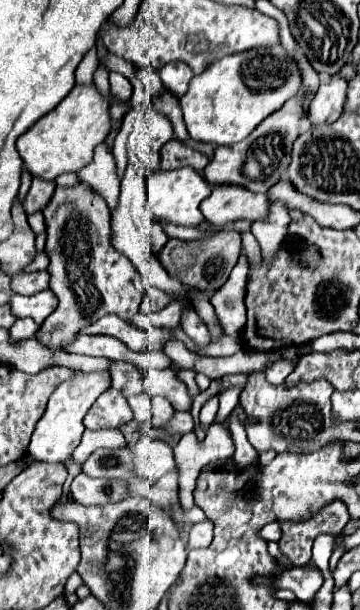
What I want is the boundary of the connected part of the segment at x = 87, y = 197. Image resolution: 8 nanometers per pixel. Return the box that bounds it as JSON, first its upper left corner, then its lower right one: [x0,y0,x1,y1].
[37,185,147,351]

